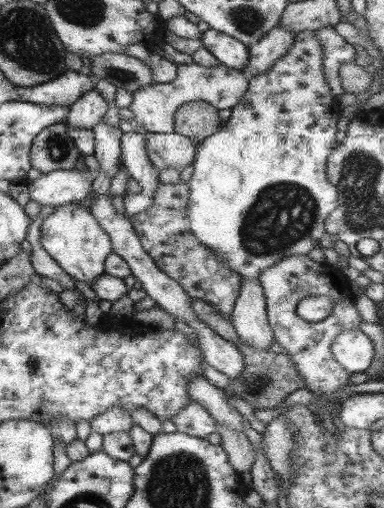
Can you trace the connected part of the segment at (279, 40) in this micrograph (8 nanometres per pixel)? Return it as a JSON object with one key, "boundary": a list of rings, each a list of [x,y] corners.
{"boundary":[[[283,26],[271,28],[263,37],[247,46],[247,61],[241,73],[249,79],[268,70],[287,51],[293,36],[293,32]]]}

